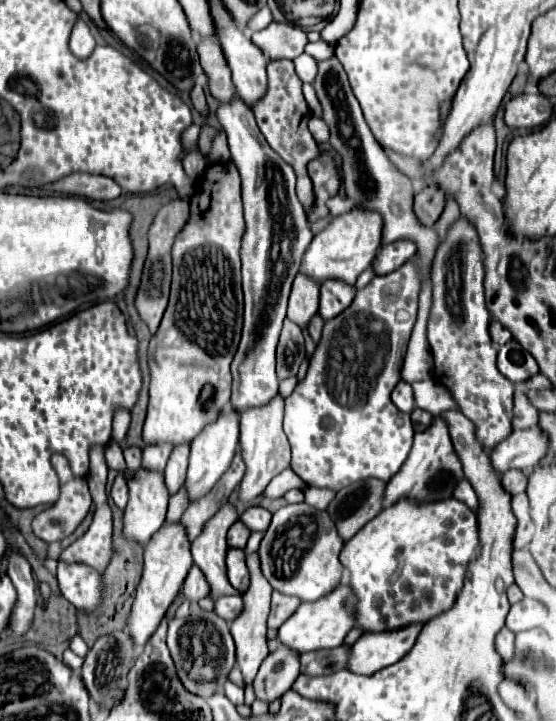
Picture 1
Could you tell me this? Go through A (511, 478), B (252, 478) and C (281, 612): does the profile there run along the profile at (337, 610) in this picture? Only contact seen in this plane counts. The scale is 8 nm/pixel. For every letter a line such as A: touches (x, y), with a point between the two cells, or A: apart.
A: apart
B: apart
C: touches (289, 616)

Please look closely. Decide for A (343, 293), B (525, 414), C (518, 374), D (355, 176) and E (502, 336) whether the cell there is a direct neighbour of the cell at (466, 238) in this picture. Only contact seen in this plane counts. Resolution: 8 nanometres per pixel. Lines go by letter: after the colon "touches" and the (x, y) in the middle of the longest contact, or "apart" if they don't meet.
A: apart
B: touches (512, 408)
C: touches (500, 371)
D: touches (434, 253)
E: touches (489, 333)

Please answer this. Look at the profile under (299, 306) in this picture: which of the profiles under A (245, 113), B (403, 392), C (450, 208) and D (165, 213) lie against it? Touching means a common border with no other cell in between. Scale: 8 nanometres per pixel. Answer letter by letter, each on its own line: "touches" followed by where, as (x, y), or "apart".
A: touches (290, 293)
B: apart
C: apart
D: apart

